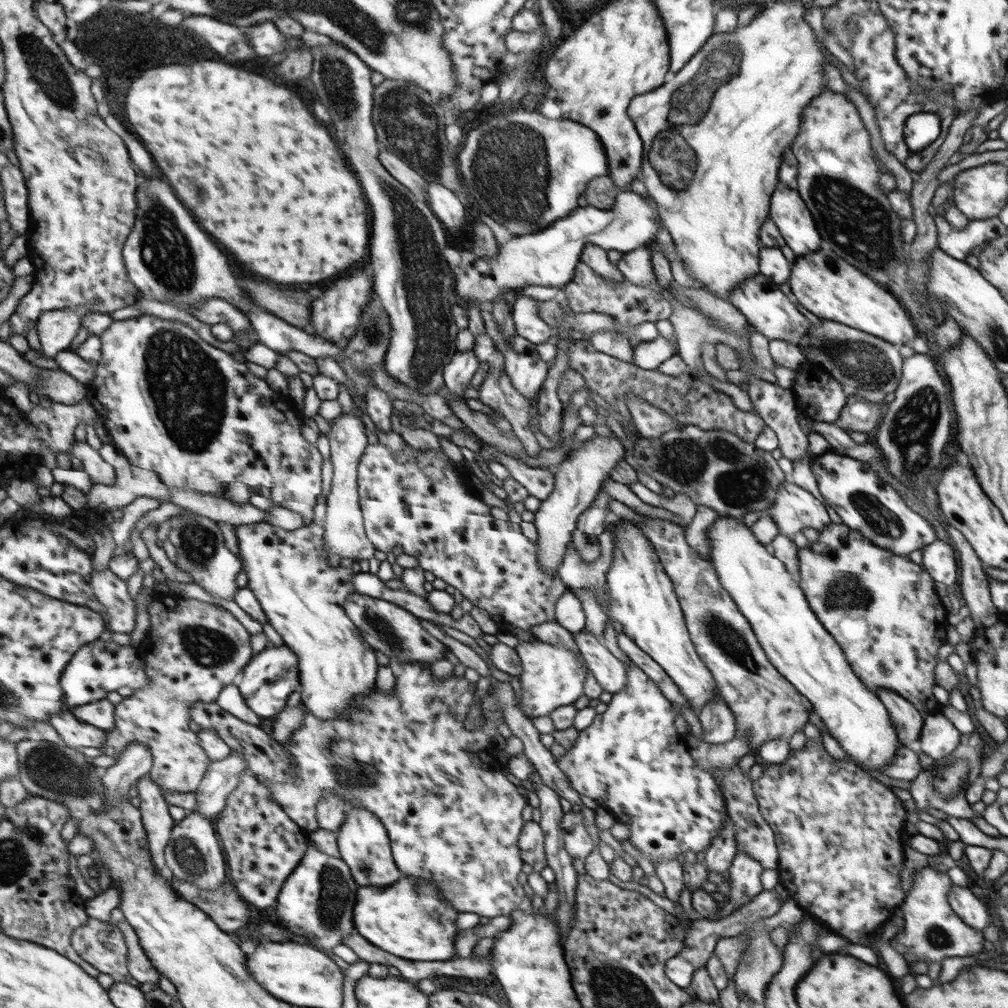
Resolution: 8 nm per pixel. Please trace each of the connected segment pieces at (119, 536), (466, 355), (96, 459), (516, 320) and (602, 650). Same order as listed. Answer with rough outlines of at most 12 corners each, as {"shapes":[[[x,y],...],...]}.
{"shapes":[[[140,496],[108,521],[116,542],[114,557],[127,554],[131,528],[161,501]],[[456,350],[443,371],[446,388],[465,400],[481,363],[473,351]],[[87,442],[74,456],[96,484],[116,485],[116,468]],[[515,298],[517,336],[538,346],[554,334],[539,317],[535,299]],[[593,634],[574,639],[604,691],[626,688],[626,664]]]}

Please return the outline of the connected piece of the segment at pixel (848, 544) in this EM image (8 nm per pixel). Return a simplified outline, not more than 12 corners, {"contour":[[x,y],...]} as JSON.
{"contour":[[844,523],[798,581],[854,674],[923,715],[946,610],[932,575]]}

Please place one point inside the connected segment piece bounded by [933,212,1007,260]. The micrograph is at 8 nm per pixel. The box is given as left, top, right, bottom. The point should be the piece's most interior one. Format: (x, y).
(956, 242)

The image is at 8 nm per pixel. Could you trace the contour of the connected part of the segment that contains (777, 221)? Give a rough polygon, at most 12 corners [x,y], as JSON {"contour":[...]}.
{"contour":[[780,183],[771,221],[793,252],[820,248],[820,234],[796,190]]}

